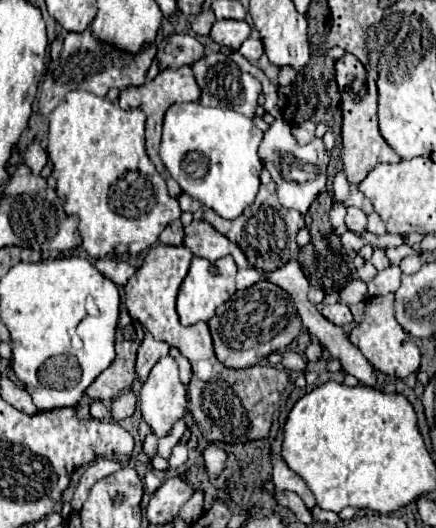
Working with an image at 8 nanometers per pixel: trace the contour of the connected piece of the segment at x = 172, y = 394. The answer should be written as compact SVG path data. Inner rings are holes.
M172 356L160 358L160 362L150 370L148 380L144 382L140 390L140 408L142 408L142 418L150 426L150 432L156 438L168 436L174 424L184 418L186 414L186 386L178 378L178 366Z

